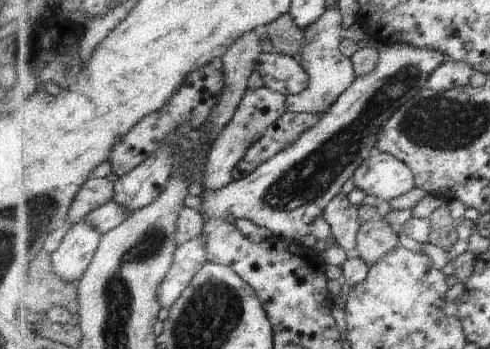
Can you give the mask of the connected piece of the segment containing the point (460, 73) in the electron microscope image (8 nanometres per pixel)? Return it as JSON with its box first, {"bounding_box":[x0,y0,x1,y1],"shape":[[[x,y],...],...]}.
{"bounding_box":[428,60,474,91],"shape":[[[451,60],[437,67],[428,82],[428,88],[434,91],[452,91],[471,84],[474,67],[467,63],[457,63]]]}

